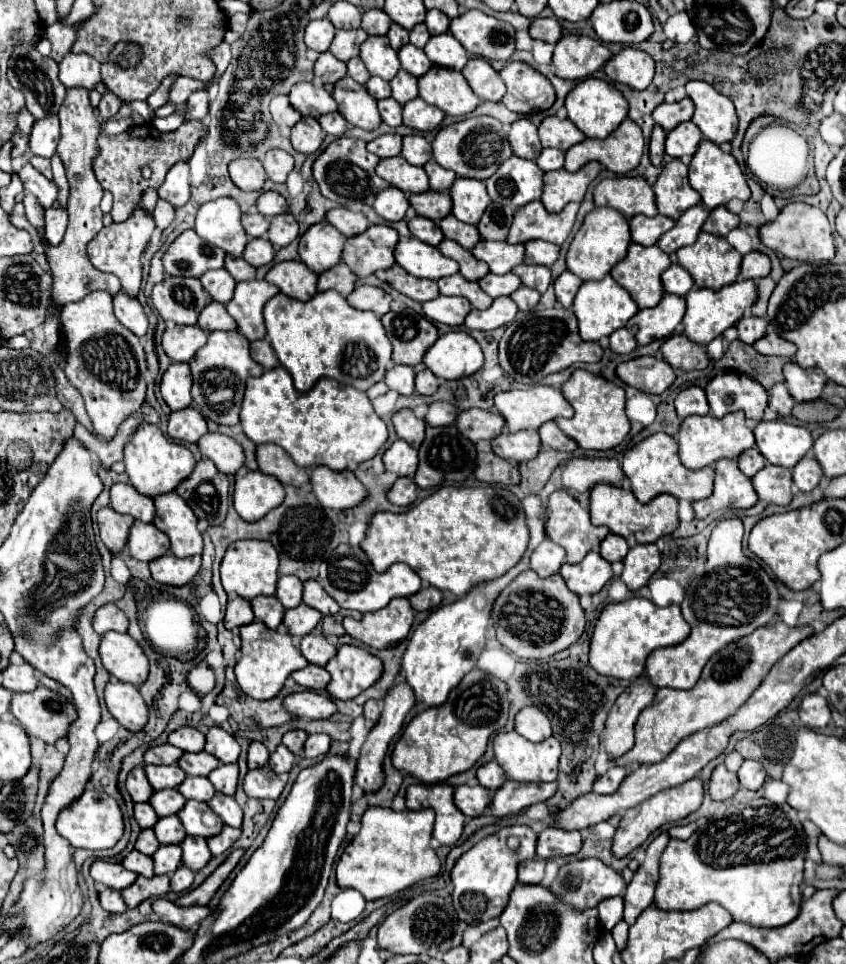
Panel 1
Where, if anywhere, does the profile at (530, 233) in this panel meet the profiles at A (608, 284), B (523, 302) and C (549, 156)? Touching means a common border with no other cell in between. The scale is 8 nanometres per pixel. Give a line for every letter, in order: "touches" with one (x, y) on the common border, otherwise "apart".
A: apart
B: apart
C: apart

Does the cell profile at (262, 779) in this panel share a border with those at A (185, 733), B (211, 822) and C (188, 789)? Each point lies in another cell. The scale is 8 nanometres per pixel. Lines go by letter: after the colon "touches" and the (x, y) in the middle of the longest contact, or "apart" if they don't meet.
A: apart
B: apart
C: apart

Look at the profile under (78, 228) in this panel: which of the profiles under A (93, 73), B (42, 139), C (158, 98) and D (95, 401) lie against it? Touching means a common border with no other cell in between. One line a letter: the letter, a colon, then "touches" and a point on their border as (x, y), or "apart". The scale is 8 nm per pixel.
A: touches (79, 86)
B: touches (59, 132)
C: apart
D: touches (87, 294)

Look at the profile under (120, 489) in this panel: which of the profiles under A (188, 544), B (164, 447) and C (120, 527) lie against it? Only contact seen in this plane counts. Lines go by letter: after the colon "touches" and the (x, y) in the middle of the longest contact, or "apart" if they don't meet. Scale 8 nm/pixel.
A: touches (154, 510)
B: touches (139, 491)
C: touches (121, 512)

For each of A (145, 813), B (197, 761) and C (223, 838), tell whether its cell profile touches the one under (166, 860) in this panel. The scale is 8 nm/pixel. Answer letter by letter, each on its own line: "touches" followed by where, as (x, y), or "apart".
A: apart
B: apart
C: apart

